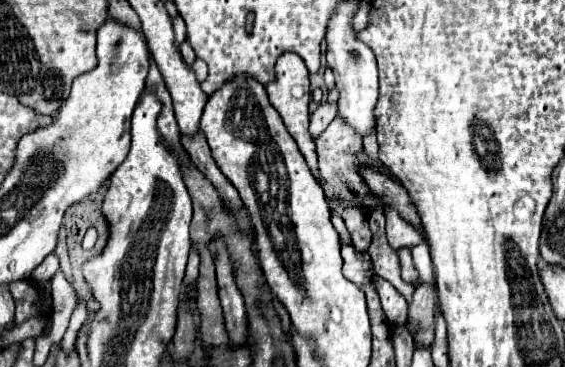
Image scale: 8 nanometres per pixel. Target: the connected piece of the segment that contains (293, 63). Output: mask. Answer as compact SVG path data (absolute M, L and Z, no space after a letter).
M283 53L277 63L275 63L275 79L271 83L265 85L265 91L267 91L267 97L271 101L271 105L277 109L277 113L281 115L287 131L291 133L291 137L295 139L301 155L305 157L313 177L319 181L319 169L317 169L317 155L315 155L315 143L307 131L309 127L309 71L303 63L303 59L299 59L299 55L295 53Z

